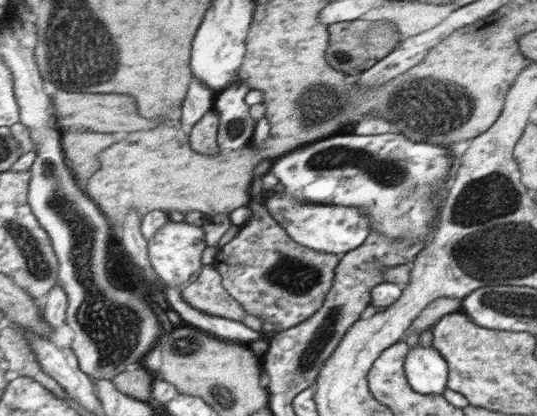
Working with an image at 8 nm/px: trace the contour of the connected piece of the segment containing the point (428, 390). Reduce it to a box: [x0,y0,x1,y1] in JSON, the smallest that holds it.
[405,346,448,394]

